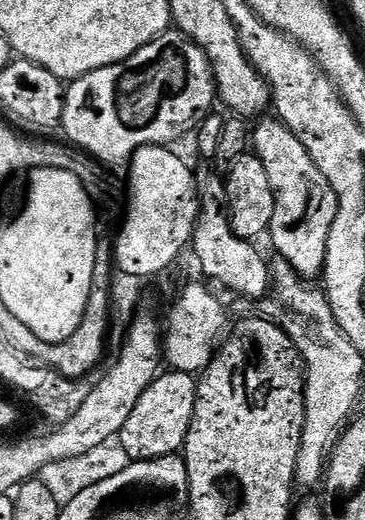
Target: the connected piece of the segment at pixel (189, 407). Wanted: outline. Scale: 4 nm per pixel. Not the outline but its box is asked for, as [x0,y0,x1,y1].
[118,372,196,461]

